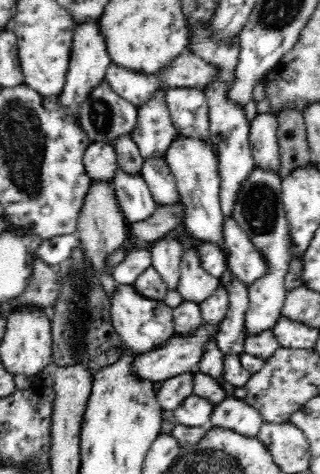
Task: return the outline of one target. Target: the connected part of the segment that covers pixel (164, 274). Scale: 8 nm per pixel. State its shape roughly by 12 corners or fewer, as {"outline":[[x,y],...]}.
{"outline":[[177,239],[156,240],[150,253],[167,291],[176,291],[184,253]]}

